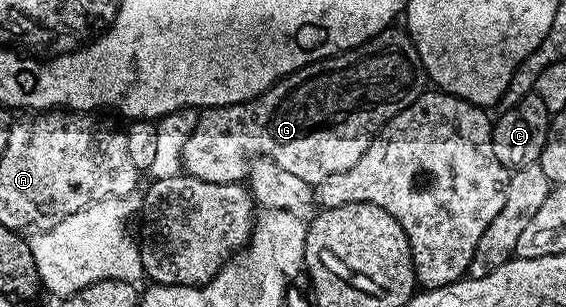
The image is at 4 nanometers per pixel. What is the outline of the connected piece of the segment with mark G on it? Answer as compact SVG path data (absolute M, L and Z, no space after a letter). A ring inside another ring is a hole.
M390 27L385 32L379 33L377 37L372 37L367 43L363 43L354 49L348 49L346 53L336 53L334 57L325 57L322 61L313 61L310 65L304 65L302 69L296 69L251 101L238 101L235 105L215 105L206 108L198 116L197 126L187 139L187 143L183 143L181 167L188 176L203 179L207 183L231 183L236 185L248 178L250 161L258 157L265 157L268 161L279 163L279 167L283 167L283 171L291 171L291 175L296 175L297 178L303 179L303 183L315 187L319 183L323 183L323 179L329 178L330 175L339 175L339 171L347 171L347 167L355 167L355 163L359 163L359 159L363 159L367 147L373 142L374 137L380 133L382 127L395 115L399 115L399 111L411 107L411 103L415 103L415 99L419 99L421 94L426 92L426 89L425 64L421 62L421 56L415 47L415 43L409 38L408 32L401 30L400 33L397 27Z

